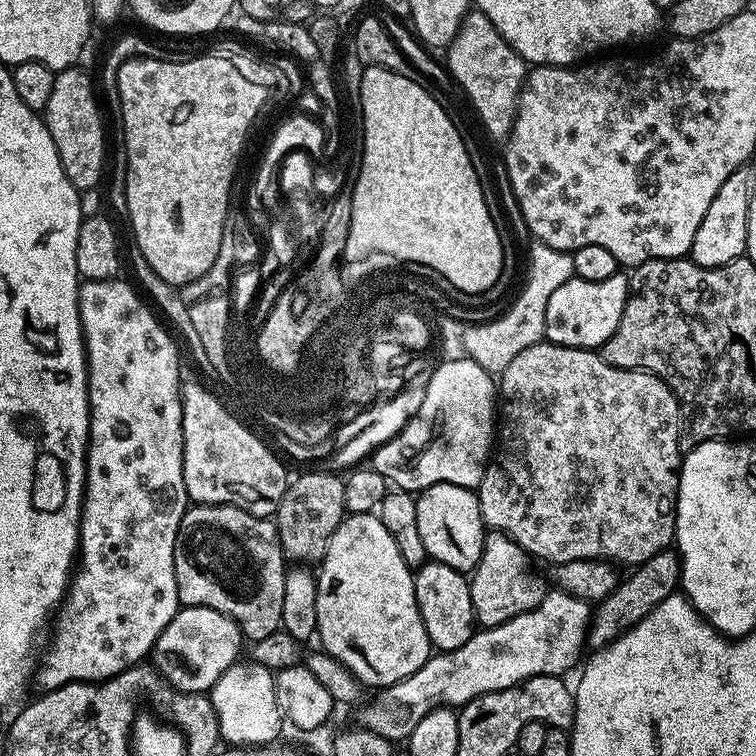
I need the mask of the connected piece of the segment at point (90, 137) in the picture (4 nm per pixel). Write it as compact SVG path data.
M80 66L63 68L56 73L54 90L50 90L50 102L46 102L42 113L44 124L58 146L58 158L66 178L78 190L92 188L106 176L106 148L104 152L104 120L96 105L97 89L92 89L92 80Z

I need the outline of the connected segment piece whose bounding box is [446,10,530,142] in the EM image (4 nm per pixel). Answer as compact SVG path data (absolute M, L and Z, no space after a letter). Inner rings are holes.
M469 10L464 15L458 34L454 34L446 49L448 72L456 79L456 84L468 95L472 108L484 128L499 142L507 141L516 121L516 107L524 80L530 71L529 65L494 30L494 22L478 10Z

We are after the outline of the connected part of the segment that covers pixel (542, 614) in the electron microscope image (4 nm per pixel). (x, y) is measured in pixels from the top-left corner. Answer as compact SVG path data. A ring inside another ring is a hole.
M550 590L534 610L493 628L480 628L458 650L436 652L410 678L379 689L376 697L359 709L359 727L390 741L404 742L431 708L463 706L482 694L506 690L511 684L521 684L535 676L563 677L579 658L580 647L585 647L591 618L589 601Z

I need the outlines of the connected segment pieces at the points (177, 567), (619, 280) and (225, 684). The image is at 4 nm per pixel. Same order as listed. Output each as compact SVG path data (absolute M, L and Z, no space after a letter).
M197 504L189 507L178 526L178 538L174 546L174 578L178 582L178 598L181 605L186 608L209 608L210 610L218 610L218 614L226 614L240 627L241 637L245 641L270 638L270 634L281 631L282 600L286 585L286 565L284 566L284 564L286 564L286 557L280 544L276 525L267 516L255 516L233 504Z
M617 270L603 282L586 282L575 278L562 282L562 286L550 294L550 302L546 302L544 340L571 348L601 348L610 334L618 330L618 322L622 318L622 310L629 294L628 281L629 277L625 273L623 276L623 271Z
M241 658L231 664L210 689L210 699L220 723L221 737L232 746L271 745L279 741L282 717L273 669L250 658Z

